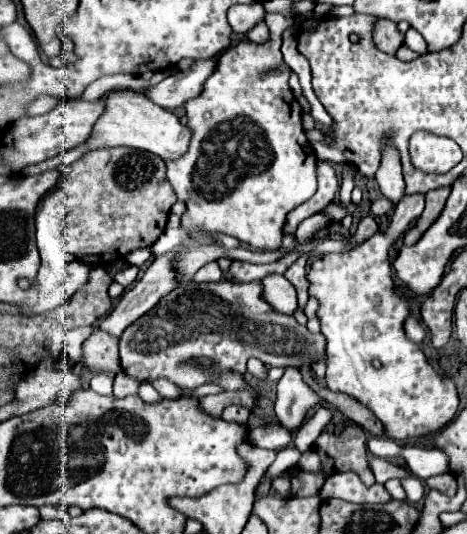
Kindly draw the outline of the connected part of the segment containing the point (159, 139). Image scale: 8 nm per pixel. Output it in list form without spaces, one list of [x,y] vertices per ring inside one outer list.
[[[110,91],[110,93],[106,93],[104,99],[106,99],[104,111],[102,111],[100,119],[96,121],[96,125],[92,127],[90,139],[86,143],[82,143],[76,149],[70,149],[54,159],[48,159],[44,163],[30,165],[22,173],[30,175],[30,173],[42,173],[52,167],[70,165],[88,151],[96,151],[96,149],[104,149],[104,147],[120,147],[120,145],[150,151],[162,159],[176,159],[182,153],[186,153],[188,141],[190,141],[190,129],[186,125],[182,125],[172,111],[162,109],[160,105],[150,101],[144,93],[138,93],[138,91]]]

